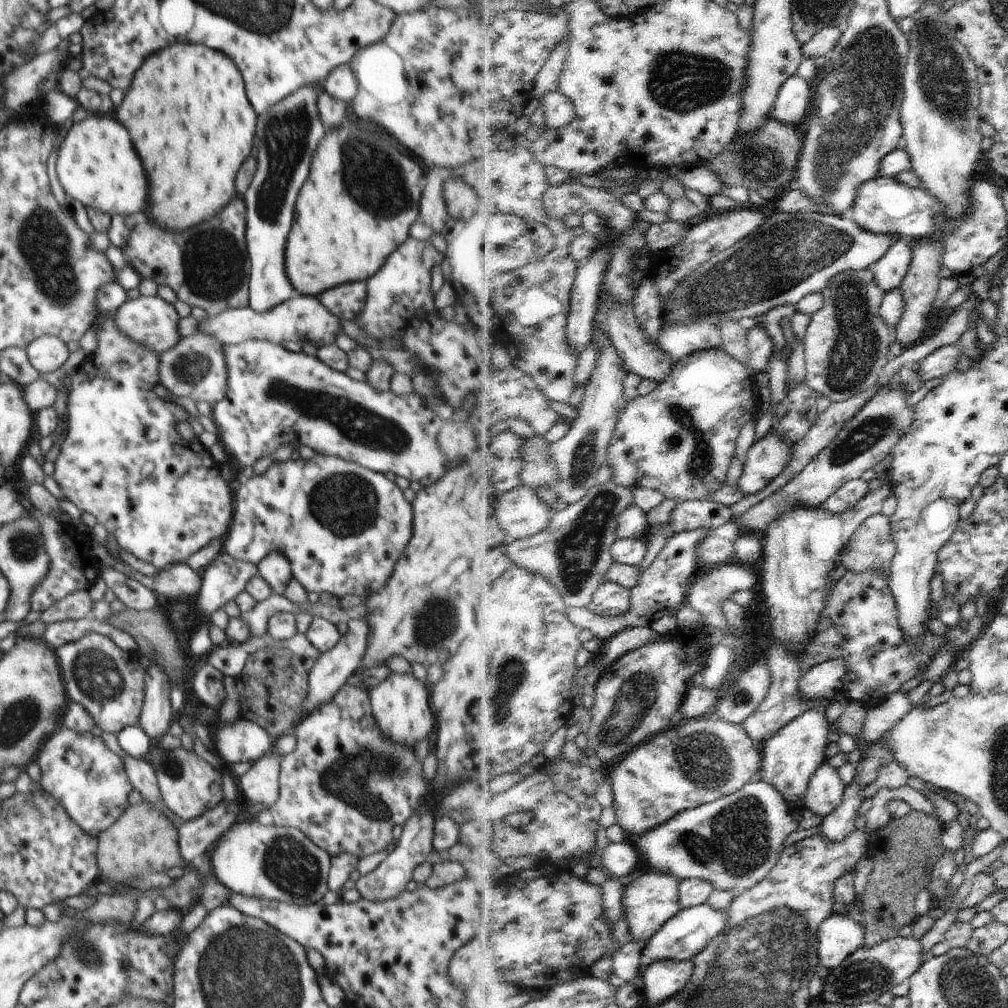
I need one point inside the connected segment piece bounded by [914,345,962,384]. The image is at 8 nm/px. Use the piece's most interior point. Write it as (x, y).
(940, 362)

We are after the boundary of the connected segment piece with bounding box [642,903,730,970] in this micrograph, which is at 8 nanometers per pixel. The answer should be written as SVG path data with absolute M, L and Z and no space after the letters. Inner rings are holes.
M708 903L683 909L680 914L667 922L667 925L652 938L650 943L647 943L642 957L644 970L656 962L664 962L664 960L676 960L676 962L692 960L704 952L712 944L712 940L718 938L726 930L728 920L730 920L729 912L716 910Z

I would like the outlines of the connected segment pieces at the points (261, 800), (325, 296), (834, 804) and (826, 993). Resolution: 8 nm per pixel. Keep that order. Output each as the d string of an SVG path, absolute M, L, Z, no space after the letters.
M274 752L251 763L251 768L238 777L243 801L262 804L269 809L280 796L279 772L282 758Z
M366 281L340 284L336 288L330 288L317 296L326 310L342 320L356 320L356 316L362 312L366 304Z
M826 761L812 778L806 805L814 814L822 816L823 819L828 818L842 806L847 790L840 769Z
M896 937L872 948L862 947L855 952L840 968L831 970L824 981L821 1000L827 1004L858 1005L870 1003L894 990L923 968L924 963L933 955L924 952L920 939Z

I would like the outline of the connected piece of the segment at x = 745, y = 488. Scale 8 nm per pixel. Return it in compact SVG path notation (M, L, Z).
M772 427L768 434L760 438L760 441L750 450L739 490L749 495L758 494L768 488L772 482L786 472L796 449L797 445L792 440L782 438Z

